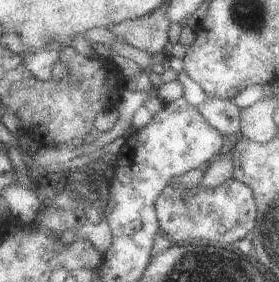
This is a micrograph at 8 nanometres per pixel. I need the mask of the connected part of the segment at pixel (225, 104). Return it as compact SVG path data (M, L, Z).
M207 98L197 106L198 112L222 136L239 132L240 109L228 99Z

